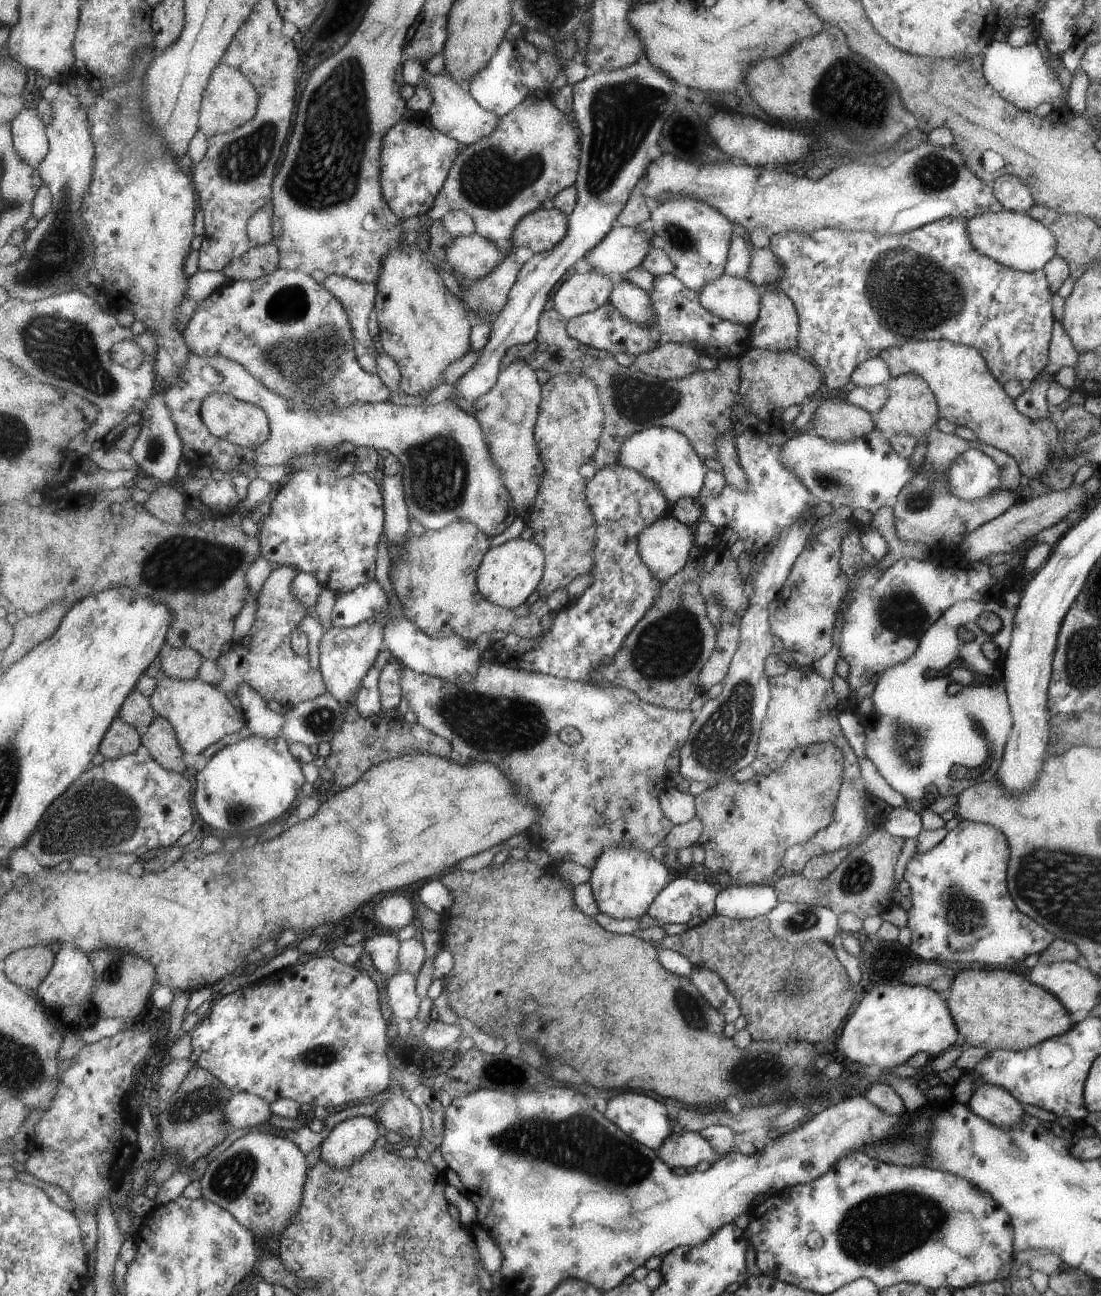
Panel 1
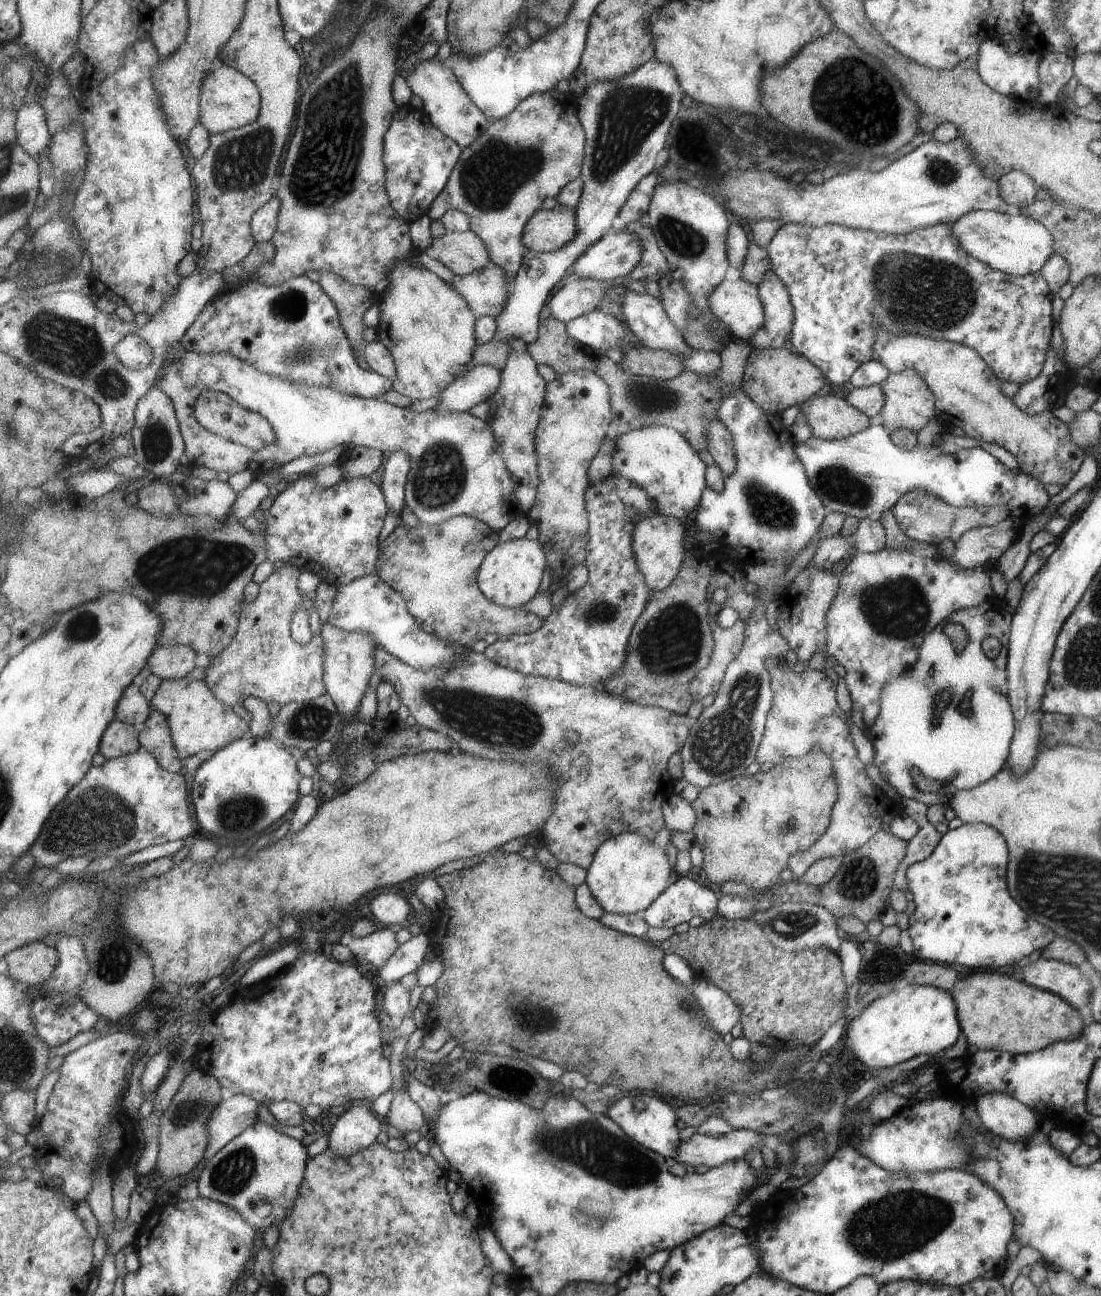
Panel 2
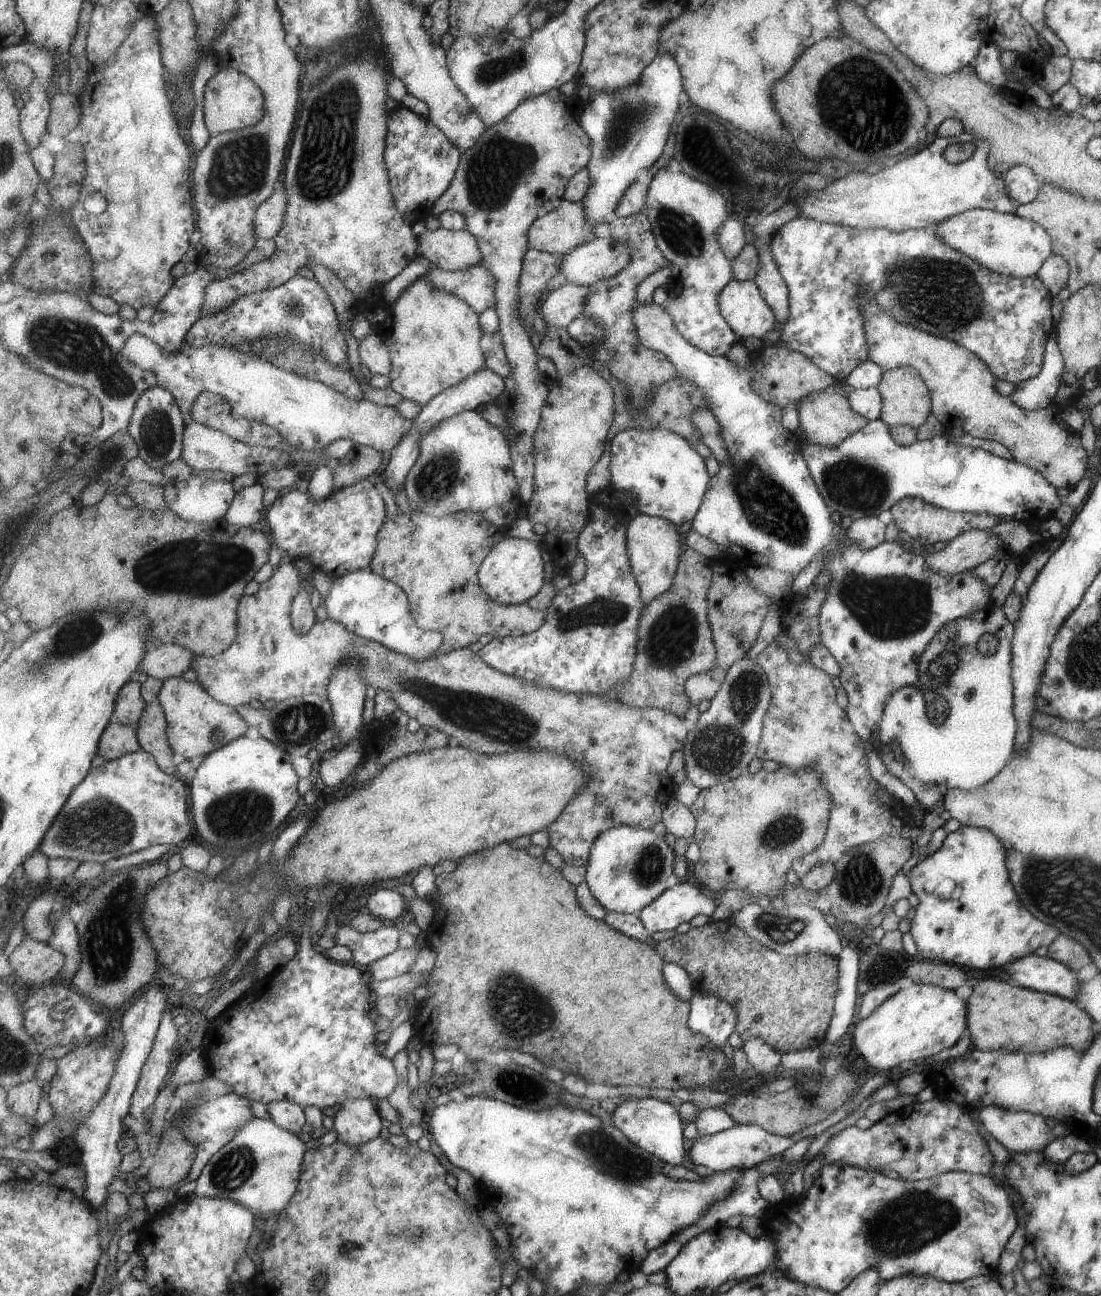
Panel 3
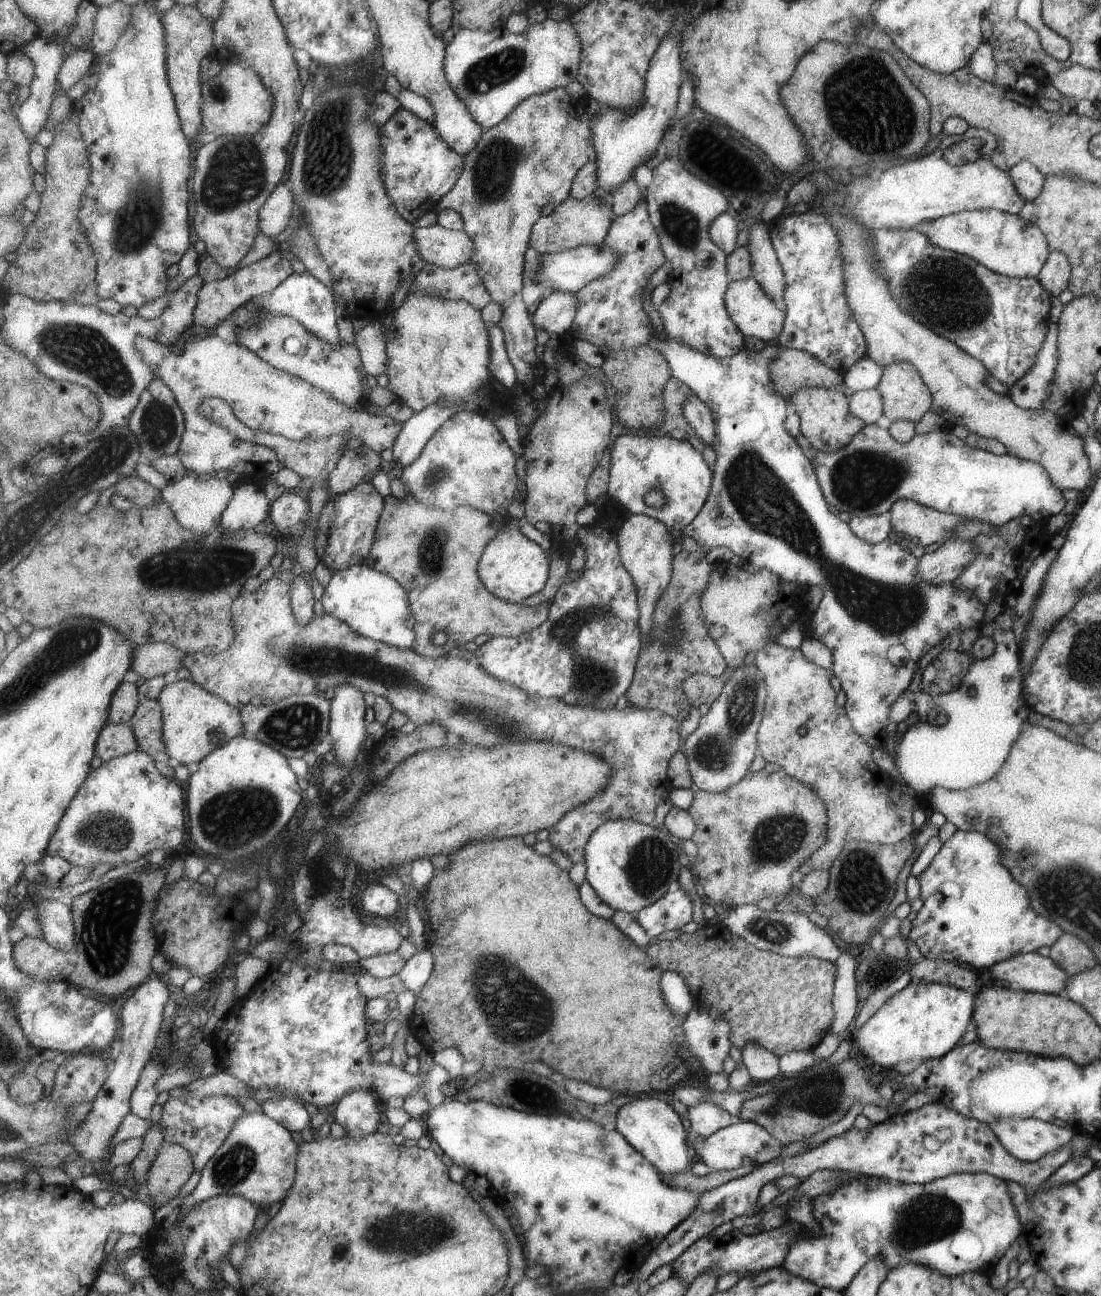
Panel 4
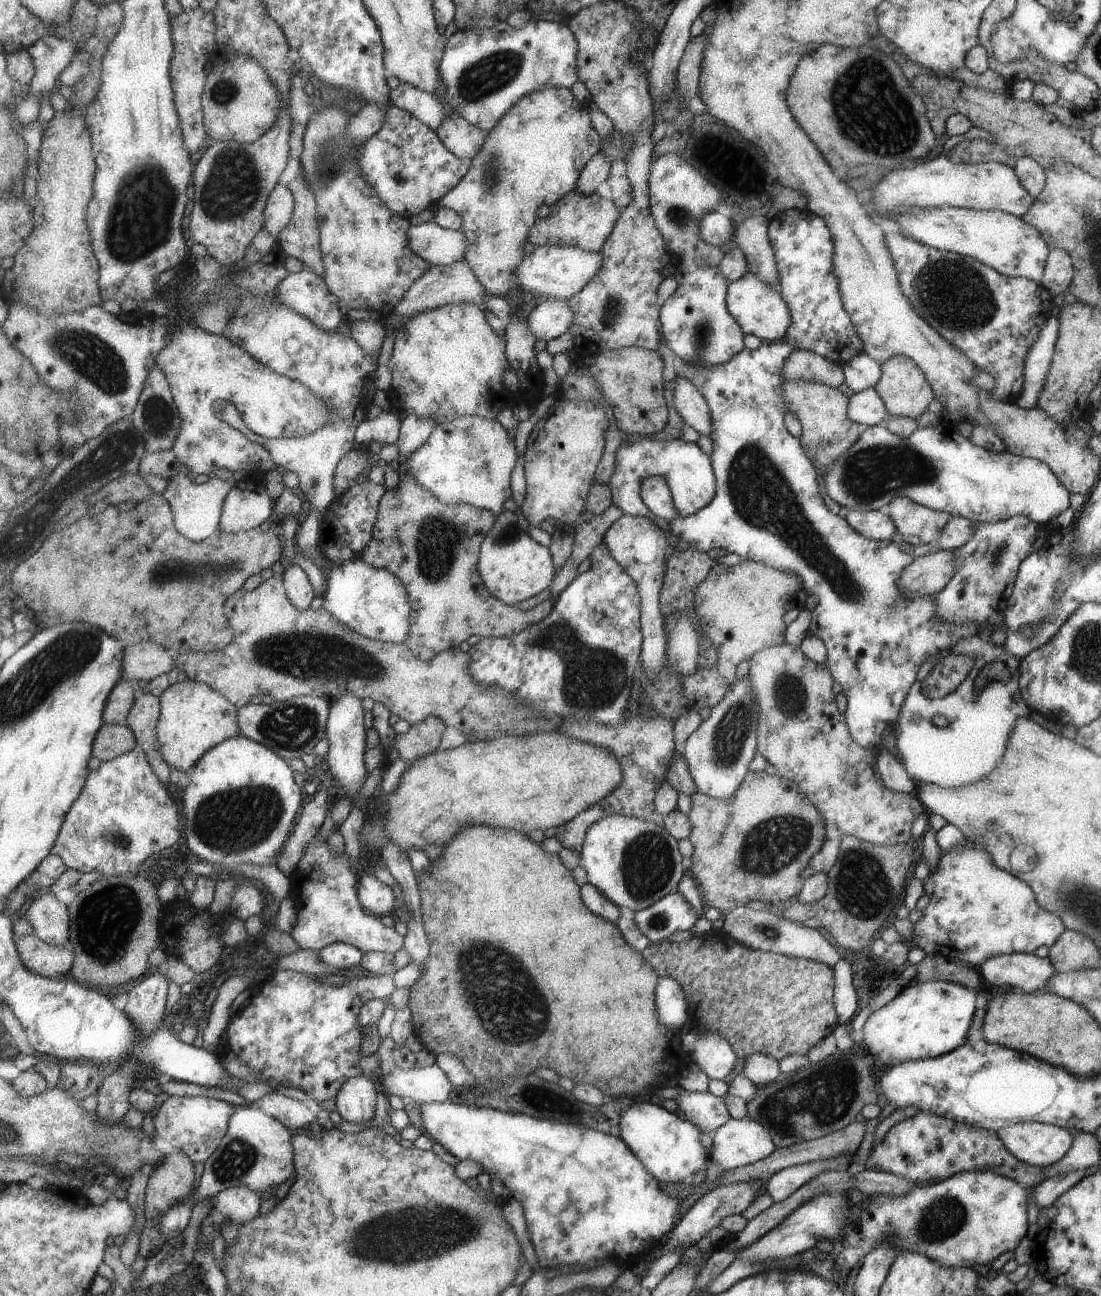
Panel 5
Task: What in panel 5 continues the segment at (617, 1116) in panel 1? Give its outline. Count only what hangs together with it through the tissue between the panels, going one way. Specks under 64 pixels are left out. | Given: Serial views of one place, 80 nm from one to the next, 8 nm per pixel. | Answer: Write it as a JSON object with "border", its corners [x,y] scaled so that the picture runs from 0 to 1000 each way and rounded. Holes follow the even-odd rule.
{"border":[[[576,850],[570,857],[564,860],[563,877],[581,892],[584,898],[600,912],[627,912],[631,903],[644,900],[645,889],[637,881],[636,869],[619,863],[618,859],[608,858],[605,854],[588,850]]]}

